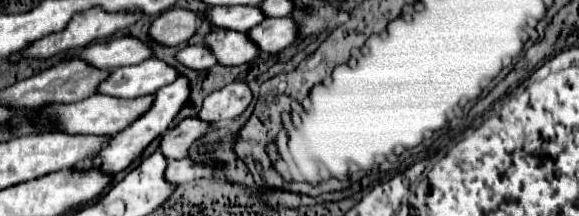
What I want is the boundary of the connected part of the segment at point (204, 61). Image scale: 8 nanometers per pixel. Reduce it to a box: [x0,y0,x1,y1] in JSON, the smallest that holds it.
[178,43,218,69]

